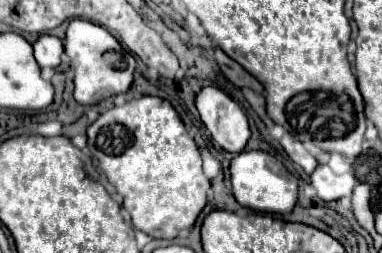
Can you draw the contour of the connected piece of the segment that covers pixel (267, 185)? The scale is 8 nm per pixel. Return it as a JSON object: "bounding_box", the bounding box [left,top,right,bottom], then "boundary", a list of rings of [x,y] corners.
{"bounding_box":[230,150,298,214],"boundary":[[[260,150],[240,152],[230,164],[230,174],[232,174],[230,180],[232,180],[234,198],[246,208],[268,212],[268,214],[288,214],[298,202],[296,178],[284,168],[282,162],[278,162],[274,156],[266,152],[260,152]]]}

